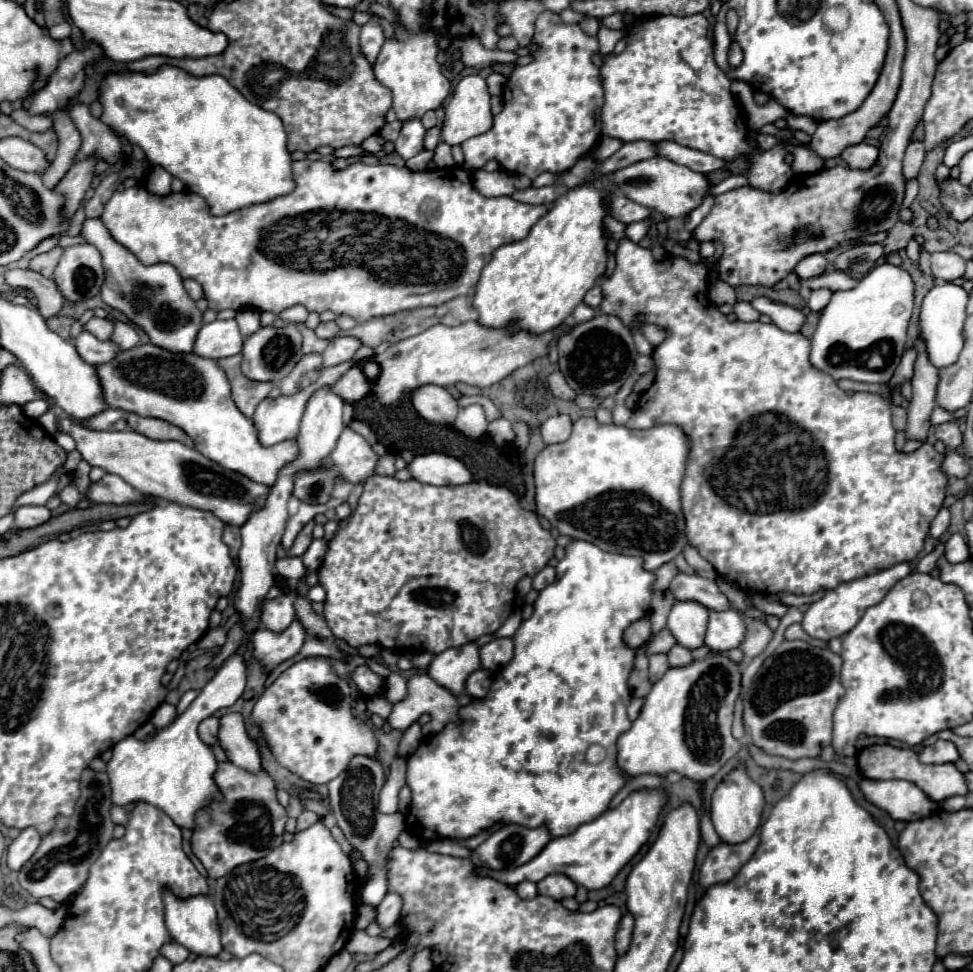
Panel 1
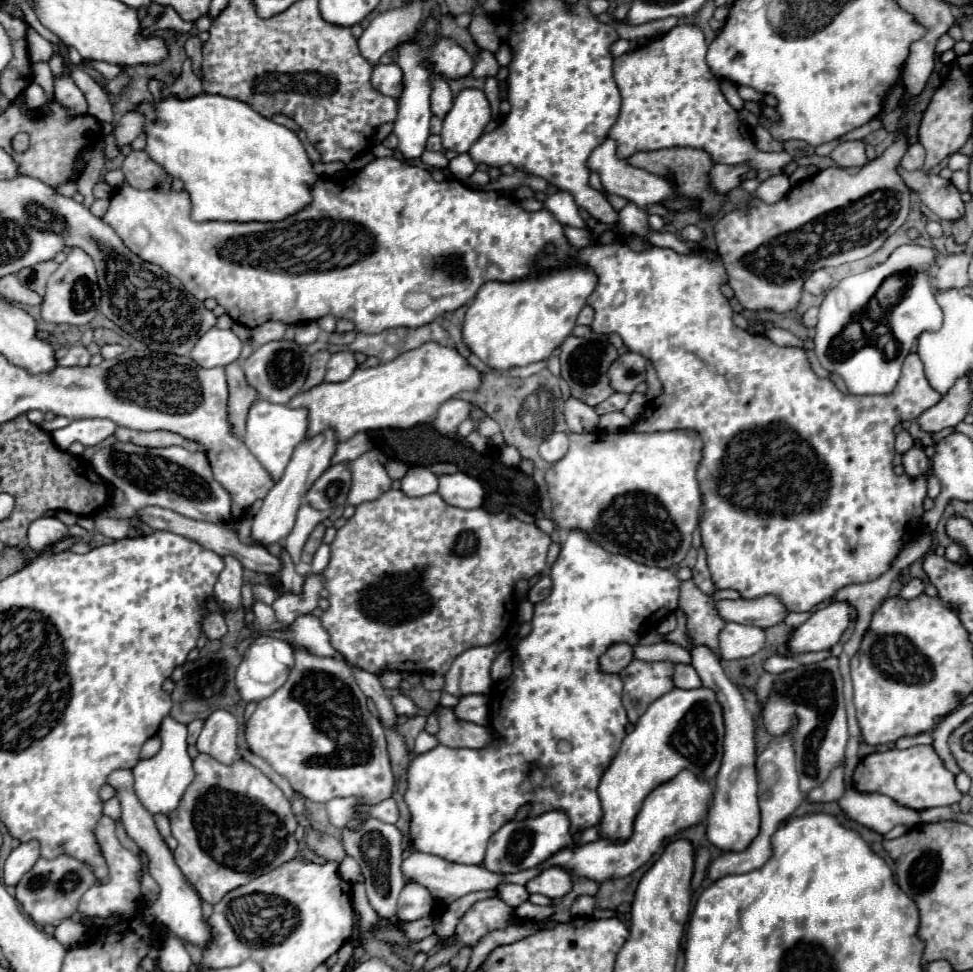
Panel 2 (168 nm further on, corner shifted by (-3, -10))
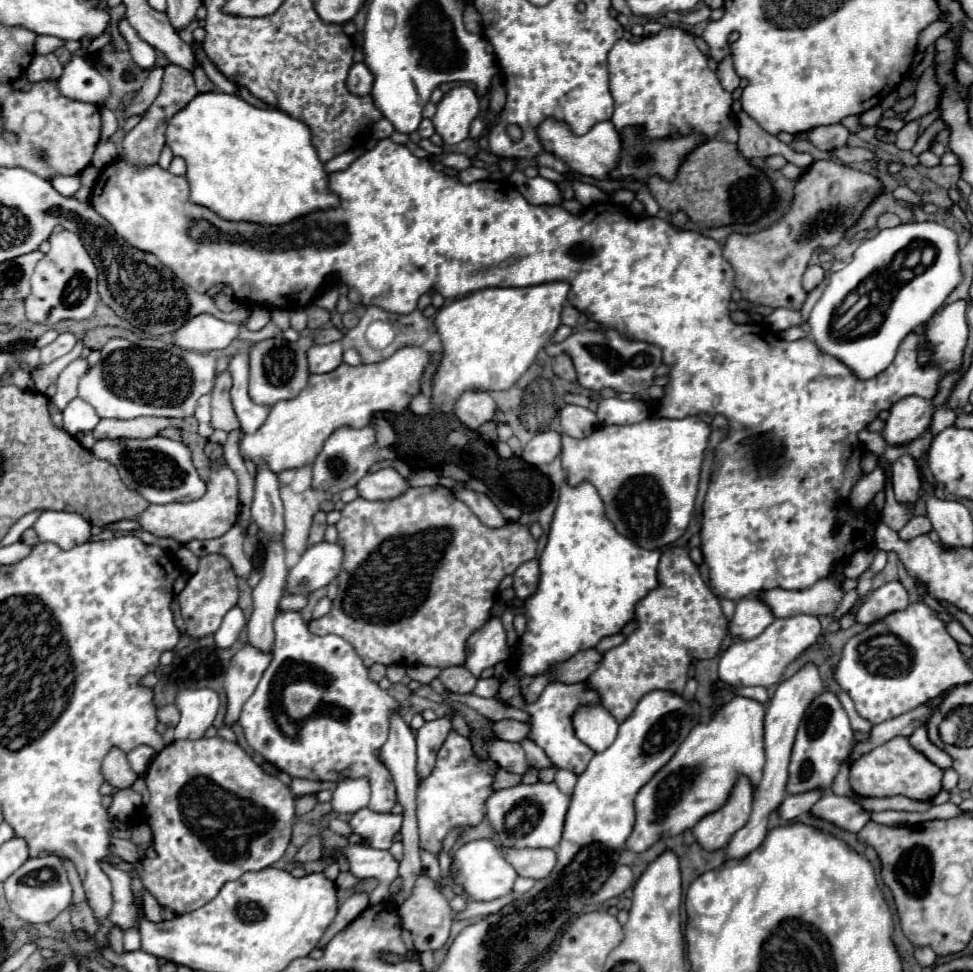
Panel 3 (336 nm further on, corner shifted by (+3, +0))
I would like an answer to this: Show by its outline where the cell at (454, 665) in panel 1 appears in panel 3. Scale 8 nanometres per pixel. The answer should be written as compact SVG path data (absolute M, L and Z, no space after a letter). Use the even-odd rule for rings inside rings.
M489 619L479 631L467 639L467 661L465 667L479 677L483 669L495 667L511 655L507 647L507 633L501 619Z

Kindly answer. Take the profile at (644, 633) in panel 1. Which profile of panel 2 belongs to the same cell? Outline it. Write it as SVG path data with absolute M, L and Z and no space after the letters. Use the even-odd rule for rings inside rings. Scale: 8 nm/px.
M617 643L607 649L607 653L601 657L601 669L607 673L619 673L633 661L633 645L629 643Z

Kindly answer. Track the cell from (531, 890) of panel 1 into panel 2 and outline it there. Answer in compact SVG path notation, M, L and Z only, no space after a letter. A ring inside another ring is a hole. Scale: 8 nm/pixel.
M501 885L497 891L499 891L499 897L511 907L519 907L529 899L529 893L525 891L523 885Z

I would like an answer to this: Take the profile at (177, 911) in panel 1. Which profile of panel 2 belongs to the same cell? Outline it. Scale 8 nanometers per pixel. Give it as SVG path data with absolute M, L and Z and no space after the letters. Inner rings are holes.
M117 769L113 771L109 777L107 777L107 783L115 787L117 791L117 797L121 801L121 809L123 809L123 815L121 815L121 821L123 821L123 827L127 831L127 835L141 847L141 851L147 853L149 857L149 875L157 881L159 885L159 897L157 901L147 907L143 911L143 919L145 923L161 923L167 927L167 933L189 943L189 945L195 945L197 949L205 949L209 943L211 943L211 937L213 937L213 929L209 927L207 919L203 917L203 909L201 909L201 899L197 897L197 893L185 883L183 879L183 873L181 869L177 867L177 863L173 861L173 855L169 851L169 847L165 845L163 837L159 835L157 827L155 827L155 821L153 821L153 815L149 811L145 811L145 807L139 803L139 799L135 797L133 793L133 775L129 769Z

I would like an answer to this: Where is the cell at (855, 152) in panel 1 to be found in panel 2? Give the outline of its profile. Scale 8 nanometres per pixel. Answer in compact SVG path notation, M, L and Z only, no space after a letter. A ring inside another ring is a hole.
M845 141L829 155L839 167L863 167L867 163L863 141Z

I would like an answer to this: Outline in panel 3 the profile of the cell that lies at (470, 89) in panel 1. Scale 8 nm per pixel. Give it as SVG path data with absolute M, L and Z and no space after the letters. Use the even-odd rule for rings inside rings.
M463 85L451 89L439 101L433 125L445 145L455 145L467 139L469 125L477 115L479 115L479 99L471 87Z

